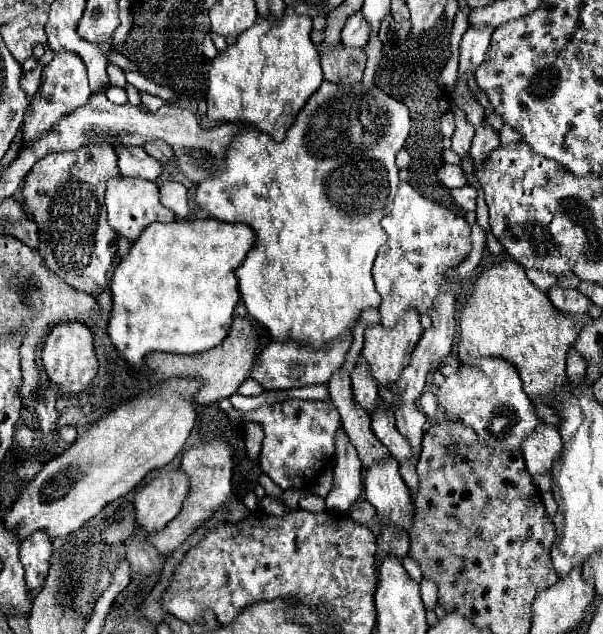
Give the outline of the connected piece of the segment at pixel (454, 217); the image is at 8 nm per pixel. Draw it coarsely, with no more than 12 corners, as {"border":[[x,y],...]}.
{"border":[[402,182],[374,260],[380,324],[430,314],[470,224]]}

